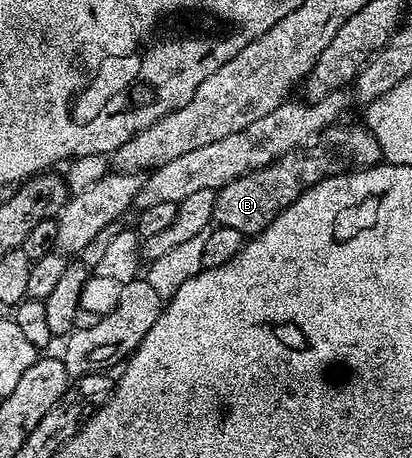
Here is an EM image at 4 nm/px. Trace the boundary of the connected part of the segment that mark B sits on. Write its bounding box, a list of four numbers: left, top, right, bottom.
[212,124,382,236]

